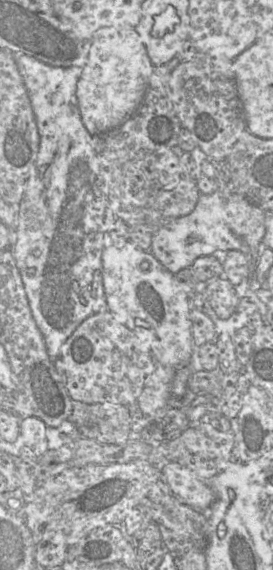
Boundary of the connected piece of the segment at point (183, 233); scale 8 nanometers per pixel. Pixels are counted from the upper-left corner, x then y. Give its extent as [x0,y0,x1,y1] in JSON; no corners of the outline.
[151,192,250,274]

